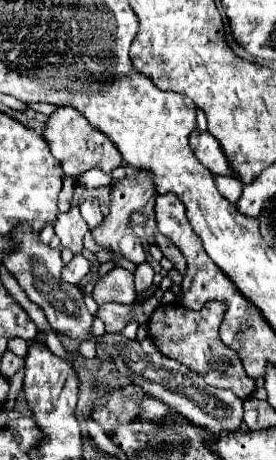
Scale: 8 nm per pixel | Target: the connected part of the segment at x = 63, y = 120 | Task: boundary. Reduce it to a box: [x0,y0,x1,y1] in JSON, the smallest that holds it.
[44,107,122,179]

